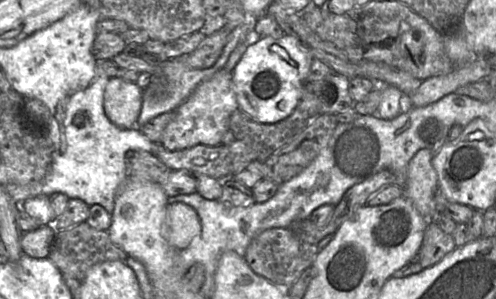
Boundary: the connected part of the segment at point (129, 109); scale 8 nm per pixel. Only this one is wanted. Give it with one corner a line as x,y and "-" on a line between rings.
123,78
109,79
104,92
104,109
115,125
132,129
138,127
142,108
143,89

